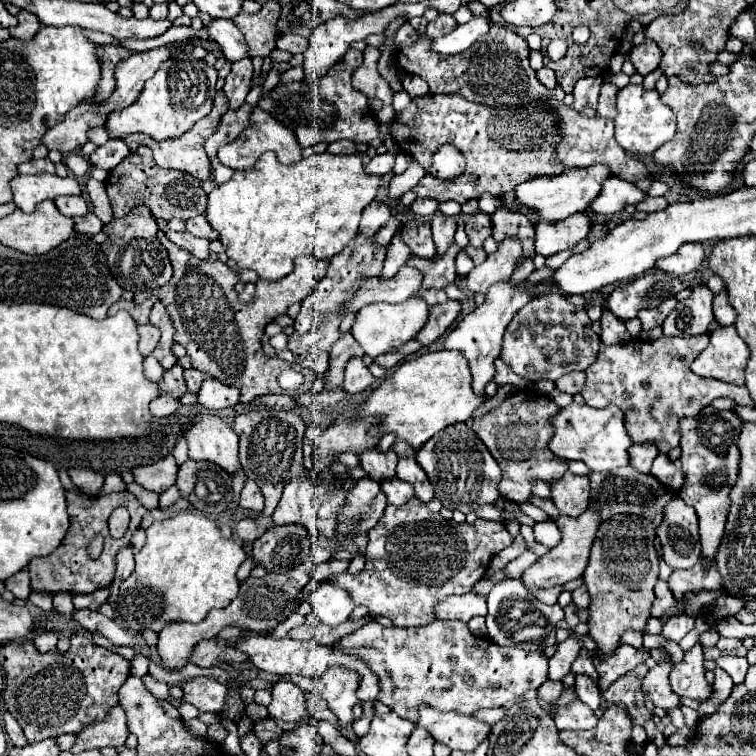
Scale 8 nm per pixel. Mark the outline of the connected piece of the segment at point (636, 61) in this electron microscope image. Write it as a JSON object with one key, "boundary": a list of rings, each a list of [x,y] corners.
{"boundary":[[[644,39],[642,45],[638,45],[630,51],[630,61],[632,61],[636,73],[648,75],[660,65],[660,55],[662,55],[660,47],[654,41]]]}

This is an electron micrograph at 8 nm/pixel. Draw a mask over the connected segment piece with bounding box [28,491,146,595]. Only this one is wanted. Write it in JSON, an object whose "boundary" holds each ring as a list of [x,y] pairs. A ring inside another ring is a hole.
{"boundary":[[[66,491],[66,505],[68,505],[68,515],[70,515],[70,529],[62,541],[62,545],[44,557],[36,557],[28,563],[28,571],[30,571],[30,587],[32,591],[40,591],[40,593],[92,593],[96,589],[108,587],[114,579],[114,557],[116,553],[130,543],[132,533],[140,527],[142,515],[146,513],[144,505],[128,491],[120,491],[120,493],[110,493],[110,495],[102,495],[102,497],[90,497],[84,493],[74,493],[74,491]],[[116,507],[128,507],[132,521],[130,527],[126,531],[126,535],[122,539],[112,539],[108,533],[108,517]],[[102,533],[104,535],[104,551],[98,559],[90,559],[88,557],[88,543],[94,535]]]}

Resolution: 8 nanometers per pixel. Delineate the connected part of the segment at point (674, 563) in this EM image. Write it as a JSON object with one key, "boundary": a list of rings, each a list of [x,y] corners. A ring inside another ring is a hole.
{"boundary":[[[680,497],[664,507],[664,519],[656,529],[662,545],[662,559],[672,569],[690,569],[700,559],[698,517]]]}

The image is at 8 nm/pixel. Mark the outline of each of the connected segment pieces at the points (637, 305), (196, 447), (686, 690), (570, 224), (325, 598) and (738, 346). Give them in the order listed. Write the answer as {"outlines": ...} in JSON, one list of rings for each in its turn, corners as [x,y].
{"outlines":[[[[648,271],[648,275],[642,275],[626,285],[616,287],[608,295],[608,309],[620,319],[630,321],[638,315],[642,309],[654,309],[664,299],[674,297],[684,289],[680,279],[674,279],[670,275],[664,275],[660,271]]],[[[202,413],[186,431],[186,437],[188,457],[192,461],[212,461],[228,471],[228,475],[240,471],[238,437],[224,419]]],[[[696,645],[694,649],[686,651],[680,663],[674,665],[670,673],[670,685],[676,695],[698,699],[698,701],[706,701],[710,697],[712,685],[704,677],[706,669],[702,663],[704,663],[702,645]]],[[[576,213],[558,223],[538,223],[534,231],[536,253],[542,257],[550,257],[564,249],[572,249],[578,241],[586,239],[590,231],[590,219],[586,213]]],[[[322,583],[312,595],[310,595],[310,607],[312,613],[324,623],[324,625],[340,625],[348,619],[348,615],[354,611],[352,597],[328,583]]],[[[718,327],[710,333],[708,347],[692,363],[692,371],[700,377],[712,377],[736,385],[744,385],[744,365],[748,361],[748,345],[736,333],[736,327]]]]}

